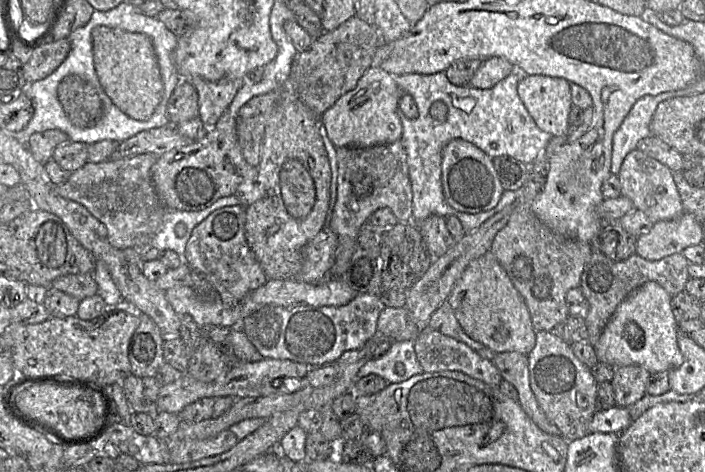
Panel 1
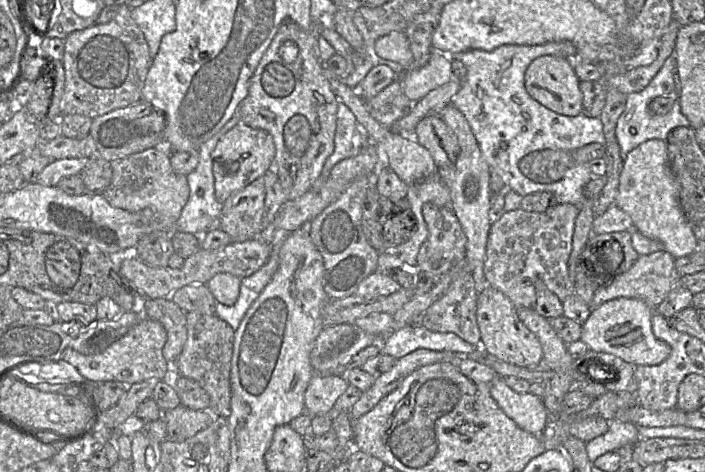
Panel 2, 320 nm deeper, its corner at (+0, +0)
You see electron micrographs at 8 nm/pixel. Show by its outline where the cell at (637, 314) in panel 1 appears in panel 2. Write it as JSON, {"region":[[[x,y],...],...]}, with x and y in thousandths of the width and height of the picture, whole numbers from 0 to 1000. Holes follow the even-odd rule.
{"region":[[[902,631],[864,636],[840,653],[837,669],[826,686],[823,720],[838,742],[868,750],[899,778],[935,773],[949,756],[952,735],[926,708],[923,678],[928,659],[913,638]]]}

